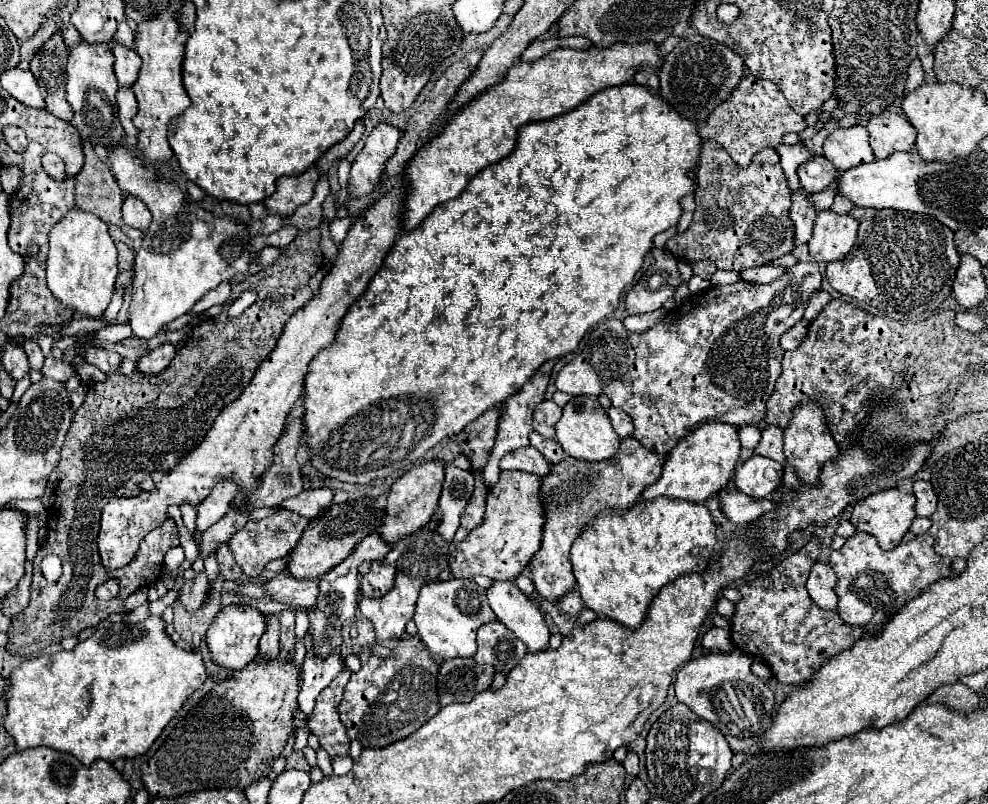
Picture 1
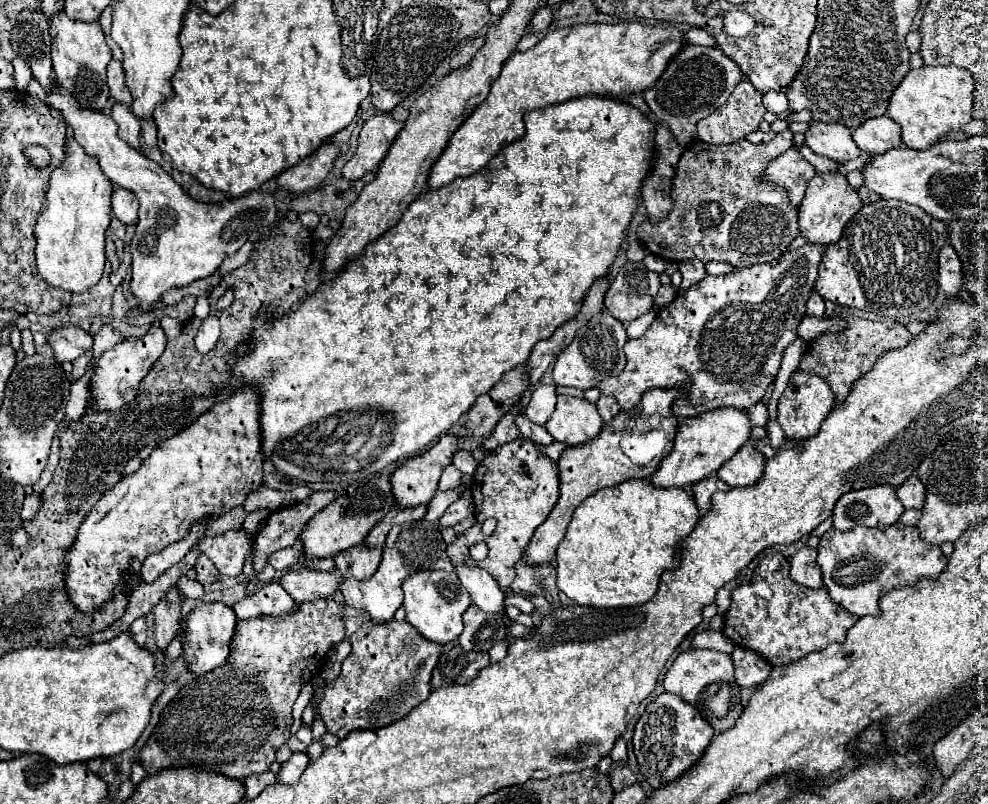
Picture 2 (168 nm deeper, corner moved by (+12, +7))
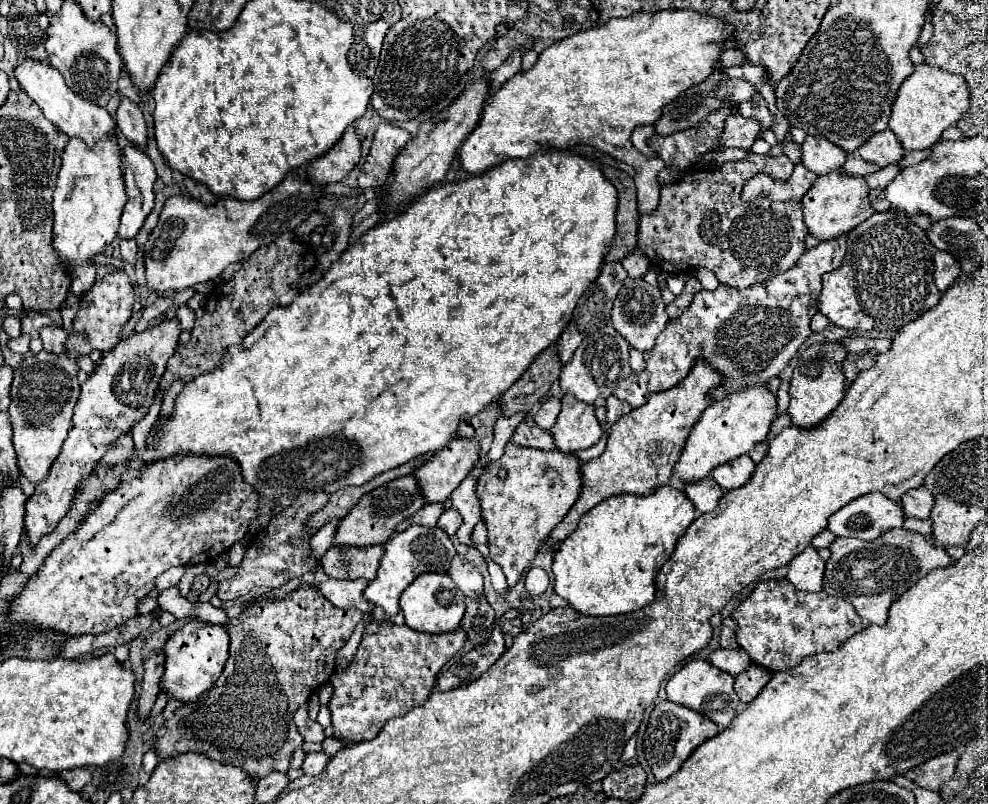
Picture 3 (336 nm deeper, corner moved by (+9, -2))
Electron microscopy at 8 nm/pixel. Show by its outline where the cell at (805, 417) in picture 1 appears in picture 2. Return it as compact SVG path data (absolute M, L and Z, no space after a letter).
M800 371L792 373L790 383L778 401L778 423L782 431L786 433L786 441L802 443L810 439L812 435L816 435L820 425L832 411L832 407L834 407L832 391L828 389L828 383L824 379L810 375L810 373L800 373Z

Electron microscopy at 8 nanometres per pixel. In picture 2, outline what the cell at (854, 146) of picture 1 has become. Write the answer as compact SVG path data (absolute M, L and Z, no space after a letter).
M814 123L806 131L806 145L822 157L844 163L860 155L858 145L854 143L850 129L840 123Z

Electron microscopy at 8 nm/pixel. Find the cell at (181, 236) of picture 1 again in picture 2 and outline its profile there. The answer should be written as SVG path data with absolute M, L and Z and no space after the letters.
M58 87L48 91L48 103L62 111L66 123L74 129L74 139L90 157L98 159L102 173L112 181L112 185L132 191L140 201L138 225L130 241L130 291L140 303L154 305L162 301L162 295L170 289L178 289L212 275L226 257L232 257L248 241L252 231L260 231L264 223L274 223L278 207L272 193L252 191L244 197L226 199L218 205L194 201L156 161L144 157L116 135L118 125L112 117L100 111L82 109Z

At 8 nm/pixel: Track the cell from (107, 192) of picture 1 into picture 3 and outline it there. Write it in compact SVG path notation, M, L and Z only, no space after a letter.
M121 240L121 256L125 262L135 264L137 260L137 242L135 240Z

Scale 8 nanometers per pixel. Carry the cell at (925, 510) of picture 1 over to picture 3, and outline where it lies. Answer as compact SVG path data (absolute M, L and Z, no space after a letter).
M919 486L901 498L901 506L905 510L905 516L909 518L929 518L929 512L933 508L933 494L925 488Z

